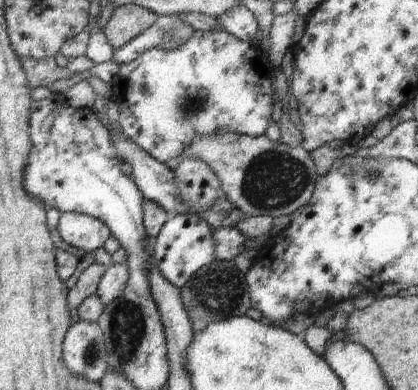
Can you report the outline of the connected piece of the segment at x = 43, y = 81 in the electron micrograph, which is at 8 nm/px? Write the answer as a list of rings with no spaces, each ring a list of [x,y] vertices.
[[[16,55],[20,63],[22,63],[22,69],[26,73],[28,85],[32,87],[32,90],[37,87],[49,87],[54,82],[60,79],[68,79],[72,75],[68,69],[58,67],[52,57],[38,61],[38,59],[32,57]]]

